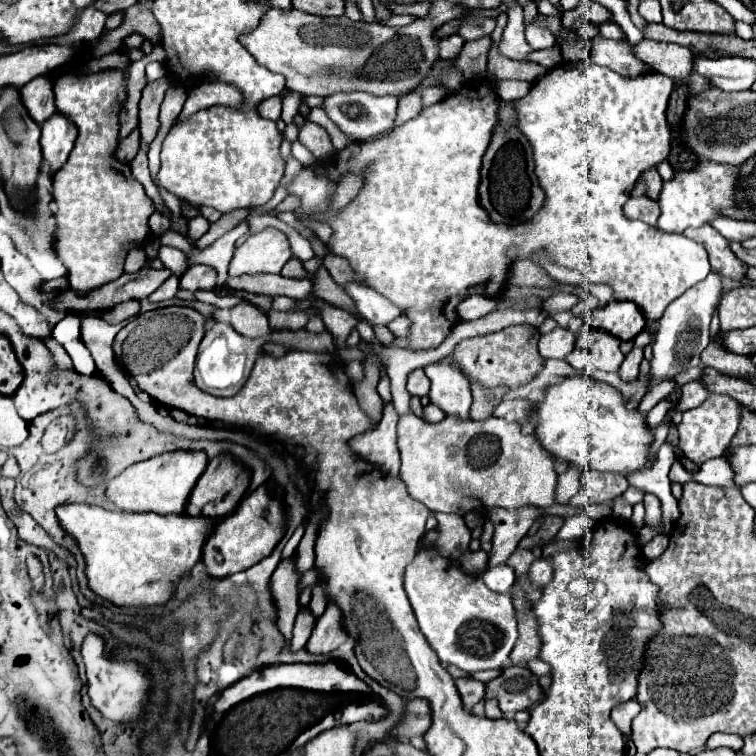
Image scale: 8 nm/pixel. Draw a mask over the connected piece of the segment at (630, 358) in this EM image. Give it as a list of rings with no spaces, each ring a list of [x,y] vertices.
[[[632,348],[632,352],[626,356],[620,368],[620,378],[624,382],[636,382],[640,374],[640,362],[642,362],[642,348]]]

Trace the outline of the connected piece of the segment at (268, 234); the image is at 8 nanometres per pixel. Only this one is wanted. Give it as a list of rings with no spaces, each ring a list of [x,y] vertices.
[[[266,228],[258,234],[252,234],[234,250],[228,276],[278,274],[290,258],[292,252],[286,234],[276,228]]]

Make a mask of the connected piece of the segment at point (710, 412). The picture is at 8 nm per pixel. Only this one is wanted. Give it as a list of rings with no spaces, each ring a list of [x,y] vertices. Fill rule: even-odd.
[[[708,394],[704,404],[684,412],[684,416],[682,416],[682,422],[678,426],[680,452],[686,458],[690,458],[692,462],[696,462],[698,466],[704,464],[706,460],[722,456],[738,430],[740,418],[742,418],[742,404],[740,402],[736,402],[730,396],[722,396],[722,394]]]

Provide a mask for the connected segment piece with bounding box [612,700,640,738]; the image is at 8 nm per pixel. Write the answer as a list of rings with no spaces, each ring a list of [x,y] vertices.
[[[628,700],[628,702],[622,702],[618,706],[614,706],[614,712],[612,712],[612,720],[614,724],[620,728],[622,736],[630,736],[632,730],[630,730],[630,722],[632,718],[640,712],[640,706],[636,704],[636,700]]]

